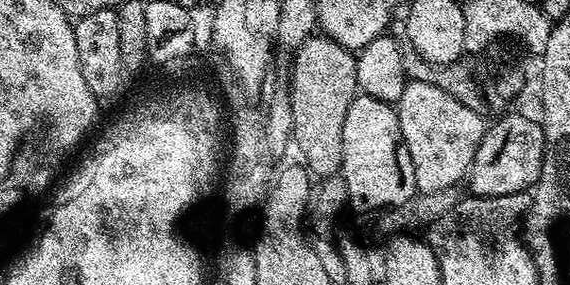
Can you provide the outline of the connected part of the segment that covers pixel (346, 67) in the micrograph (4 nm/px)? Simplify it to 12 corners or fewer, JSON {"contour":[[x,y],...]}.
{"contour":[[325,35],[294,57],[293,145],[316,178],[343,167],[356,54]]}

